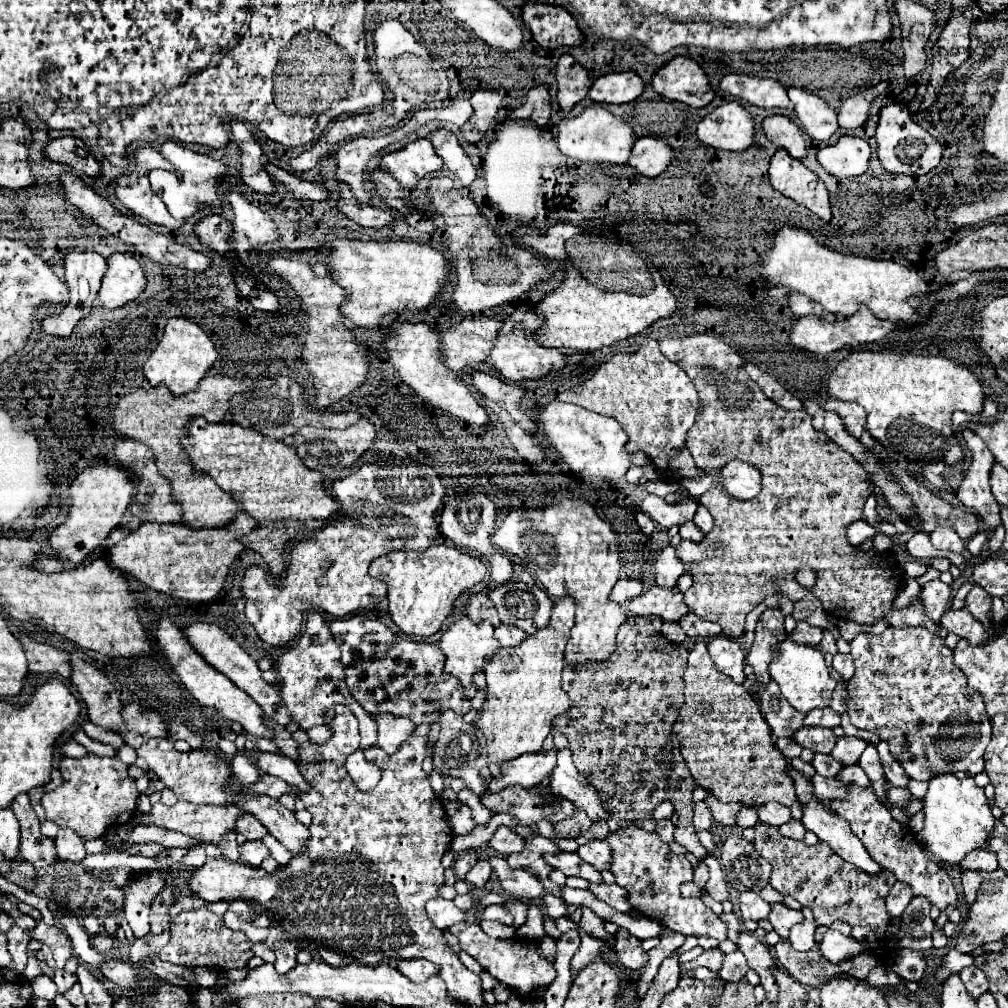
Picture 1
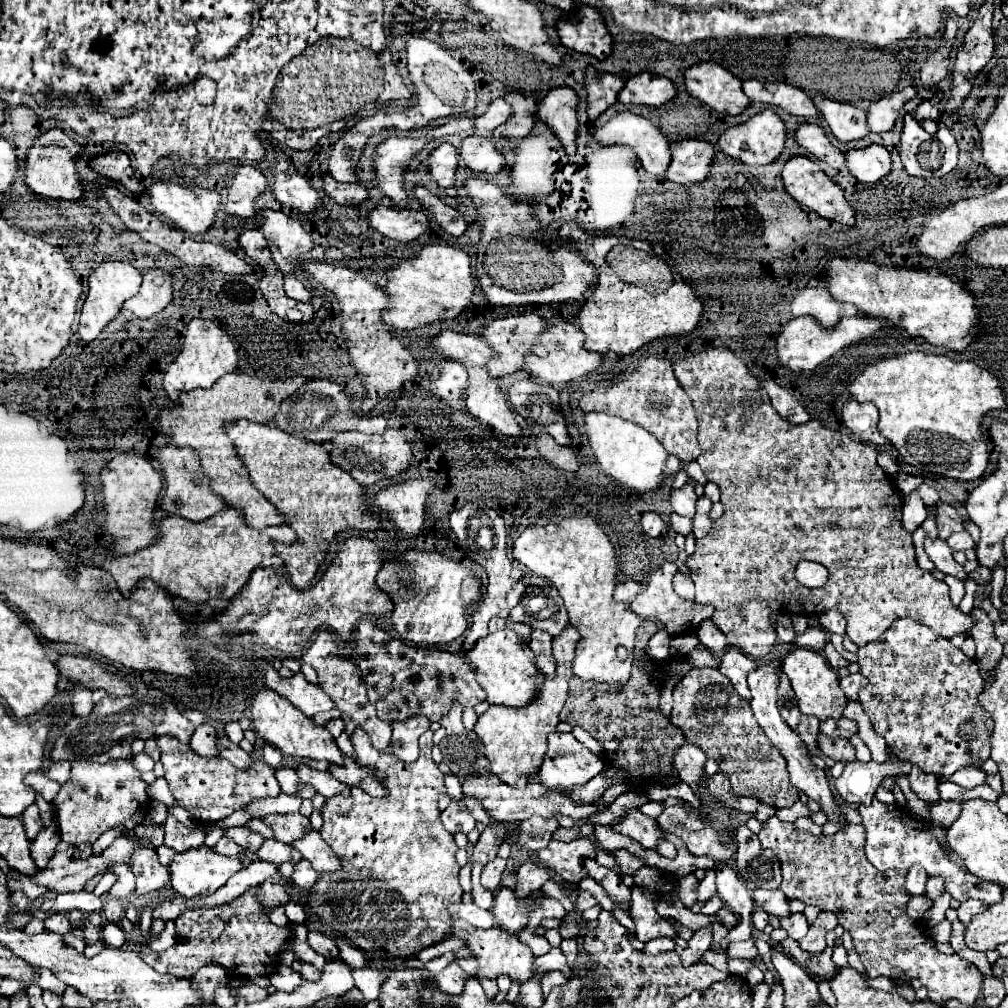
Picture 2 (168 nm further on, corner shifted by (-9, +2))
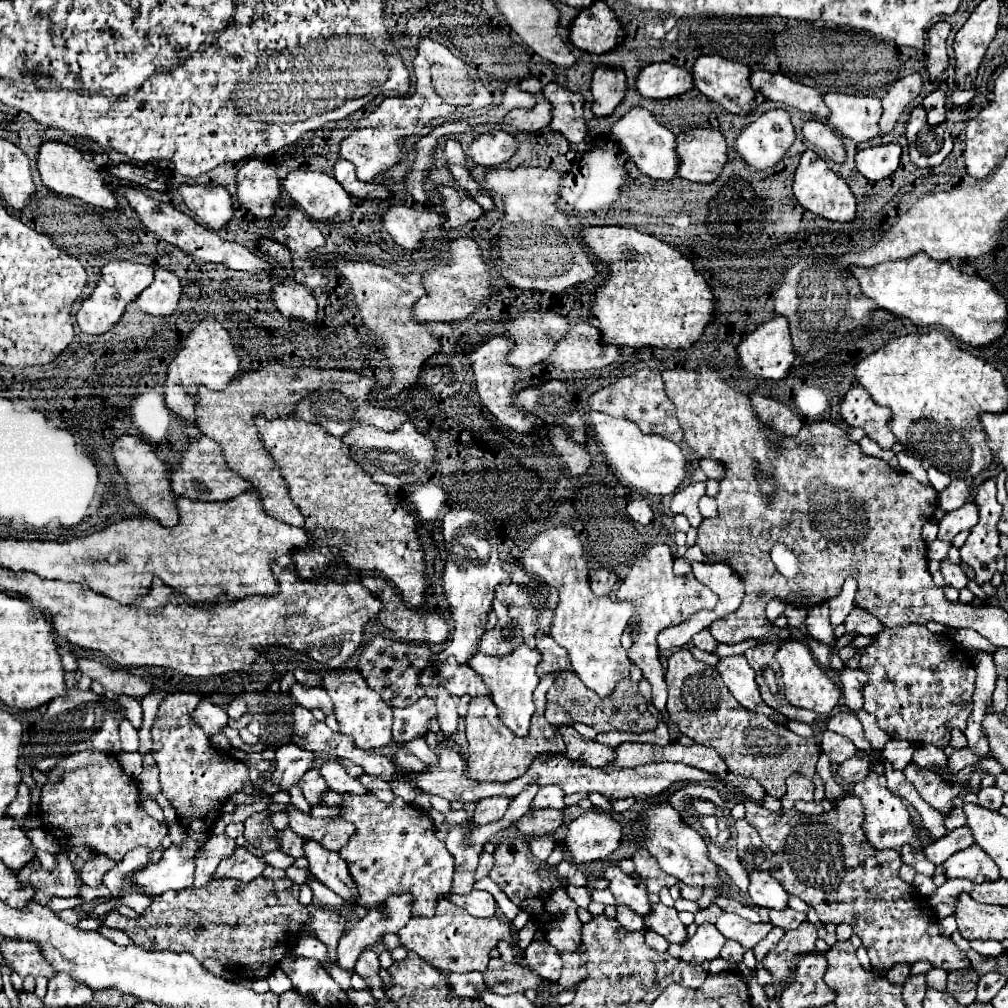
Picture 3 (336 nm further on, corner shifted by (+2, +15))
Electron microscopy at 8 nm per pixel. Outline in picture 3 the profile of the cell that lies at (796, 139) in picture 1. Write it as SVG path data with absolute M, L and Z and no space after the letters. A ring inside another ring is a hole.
M806 121L802 125L802 137L810 141L814 147L818 147L824 155L828 155L830 161L842 163L846 159L840 135L836 135L836 131L832 131L828 125L820 121Z

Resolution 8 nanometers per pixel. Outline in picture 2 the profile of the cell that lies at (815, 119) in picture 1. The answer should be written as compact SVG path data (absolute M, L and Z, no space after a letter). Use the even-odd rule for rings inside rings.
M815 98L815 106L823 114L823 120L831 126L831 132L837 140L851 142L869 134L867 110L857 108L855 104L841 104L827 98Z

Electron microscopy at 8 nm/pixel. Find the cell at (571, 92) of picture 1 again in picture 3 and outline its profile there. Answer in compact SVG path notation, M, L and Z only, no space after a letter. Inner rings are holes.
M596 67L592 73L592 85L590 85L594 103L592 113L602 117L610 115L614 107L624 99L626 91L626 77L622 69L616 67Z

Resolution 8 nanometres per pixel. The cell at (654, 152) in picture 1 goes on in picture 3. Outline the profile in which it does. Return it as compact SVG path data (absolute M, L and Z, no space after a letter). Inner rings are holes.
M688 129L678 133L678 177L710 183L726 163L726 141L716 129Z

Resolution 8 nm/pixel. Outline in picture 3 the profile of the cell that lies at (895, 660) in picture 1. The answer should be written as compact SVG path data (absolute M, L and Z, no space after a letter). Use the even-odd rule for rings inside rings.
M900 625L894 629L884 627L880 633L872 635L872 643L858 649L860 669L868 675L868 685L864 687L864 711L876 715L876 723L892 739L906 739L912 745L928 743L944 751L950 745L950 733L954 727L966 729L966 721L972 713L972 695L976 673L972 669L970 653L958 645L946 633L932 633L926 625Z

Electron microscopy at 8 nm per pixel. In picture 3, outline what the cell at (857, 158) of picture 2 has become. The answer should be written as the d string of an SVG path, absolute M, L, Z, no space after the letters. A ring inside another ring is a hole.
M876 145L858 151L856 169L866 179L884 179L894 173L900 165L900 145Z

